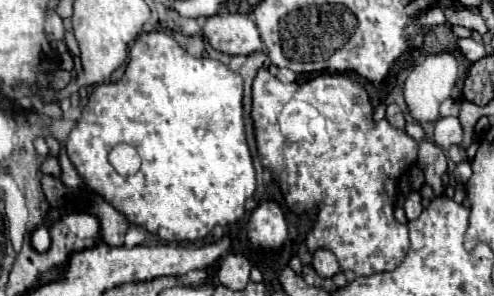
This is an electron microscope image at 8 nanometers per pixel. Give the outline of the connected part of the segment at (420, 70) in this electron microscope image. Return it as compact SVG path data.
M433 54L427 56L421 64L413 68L413 72L405 80L405 102L409 106L411 116L423 124L423 122L437 122L439 120L439 104L451 96L453 86L457 82L457 60L453 54Z

